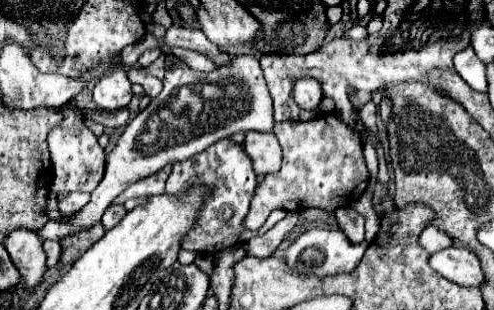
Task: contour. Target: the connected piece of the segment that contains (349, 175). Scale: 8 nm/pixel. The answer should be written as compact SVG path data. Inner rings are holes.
M336 111L322 113L320 117L304 123L276 123L274 133L284 149L282 169L266 175L256 187L250 213L246 217L248 229L260 229L274 209L286 209L294 213L310 208L330 211L348 207L362 197L370 181L370 171L362 155L362 139L338 117Z

